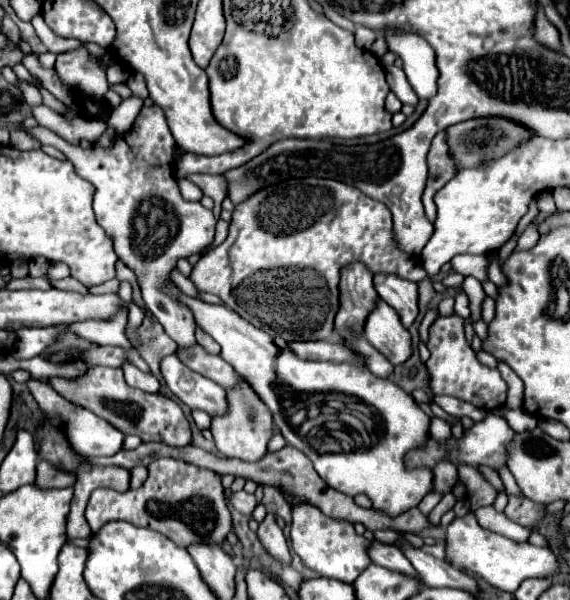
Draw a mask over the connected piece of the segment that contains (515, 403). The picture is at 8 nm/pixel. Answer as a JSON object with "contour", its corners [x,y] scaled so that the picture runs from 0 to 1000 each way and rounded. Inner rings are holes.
{"contour":[[[877,603],[877,607],[874,607],[874,617],[877,617],[877,623],[881,623],[881,630],[884,630],[891,643],[888,677],[893,682],[914,680],[918,677],[919,663],[918,635],[896,613],[891,613],[884,603]]]}

